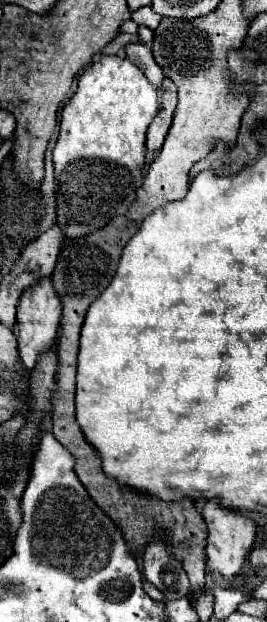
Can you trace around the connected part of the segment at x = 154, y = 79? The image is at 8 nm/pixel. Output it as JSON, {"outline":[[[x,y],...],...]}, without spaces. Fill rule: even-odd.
{"outline":[[[128,44],[124,50],[126,50],[128,60],[134,62],[154,86],[162,86],[164,74],[160,70],[160,66],[154,62],[152,52],[150,52],[150,48],[146,44]]]}

